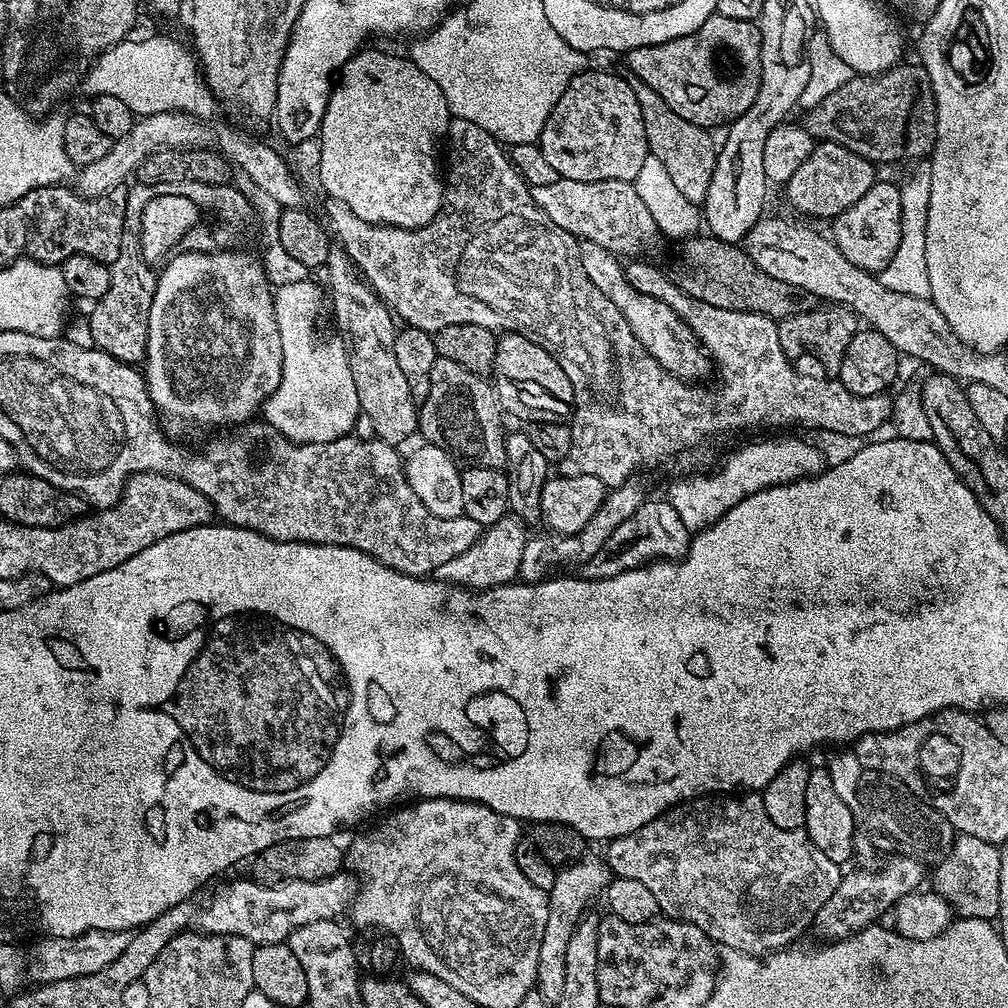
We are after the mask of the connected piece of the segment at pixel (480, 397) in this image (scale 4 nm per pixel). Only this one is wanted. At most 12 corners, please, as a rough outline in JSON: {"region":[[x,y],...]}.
{"region":[[436,357],[418,432],[473,468],[508,463],[501,397]]}

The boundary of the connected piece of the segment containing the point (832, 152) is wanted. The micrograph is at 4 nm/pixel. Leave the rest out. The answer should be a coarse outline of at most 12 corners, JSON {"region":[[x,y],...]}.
{"region":[[829,140],[786,185],[804,216],[840,216],[877,165]]}

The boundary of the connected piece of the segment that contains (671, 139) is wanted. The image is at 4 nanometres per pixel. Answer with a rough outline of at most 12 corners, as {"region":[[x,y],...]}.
{"region":[[633,88],[649,153],[701,205],[717,164],[713,133]]}

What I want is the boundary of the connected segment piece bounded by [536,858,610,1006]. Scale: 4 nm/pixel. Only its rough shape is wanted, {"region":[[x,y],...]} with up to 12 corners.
{"region":[[603,859],[561,867],[548,894],[536,981],[566,990],[566,946],[588,899],[608,887]]}

